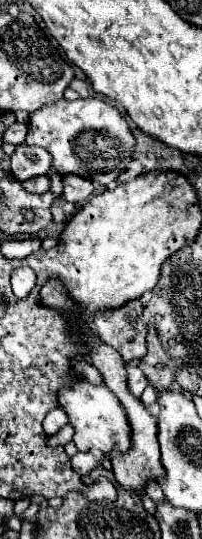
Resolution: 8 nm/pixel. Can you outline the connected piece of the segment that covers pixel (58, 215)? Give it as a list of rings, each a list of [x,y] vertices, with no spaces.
[[[61,197],[61,199],[54,201],[51,211],[53,211],[53,223],[65,225],[65,223],[77,213],[77,207],[75,207],[73,203],[68,203]]]

